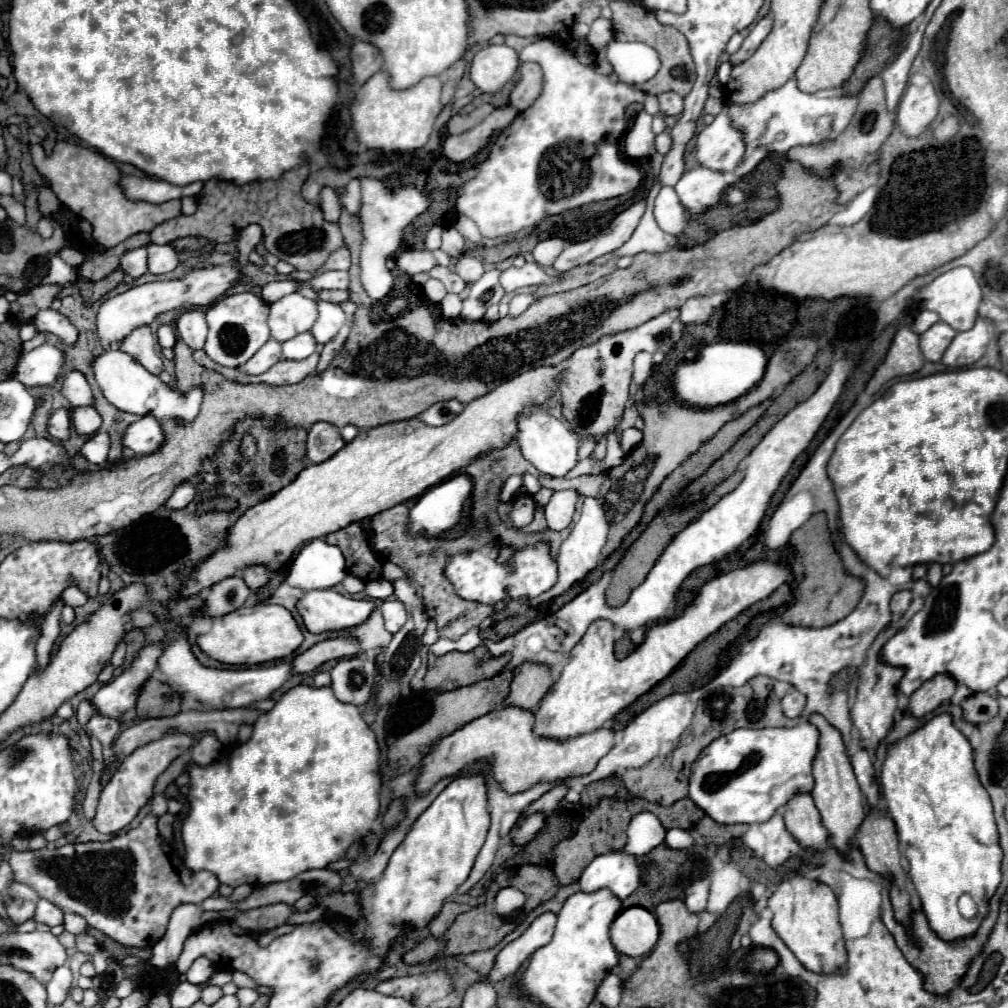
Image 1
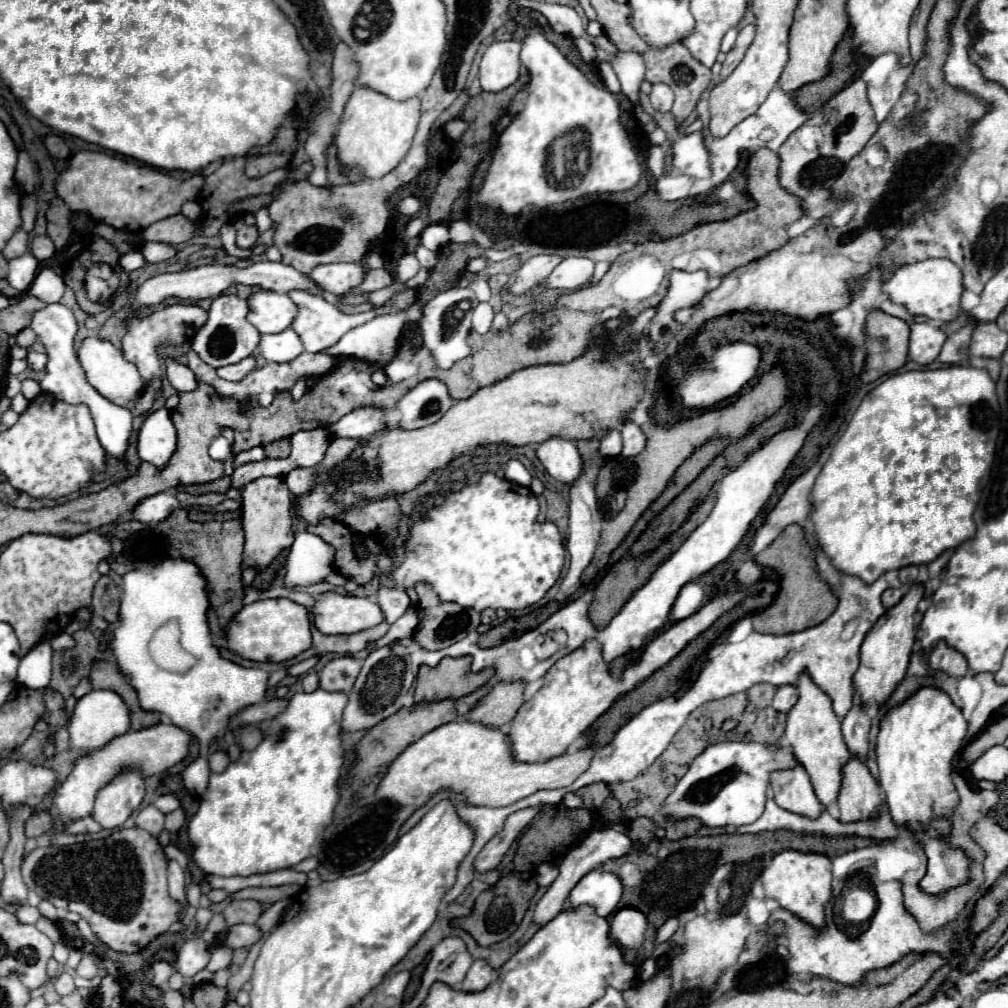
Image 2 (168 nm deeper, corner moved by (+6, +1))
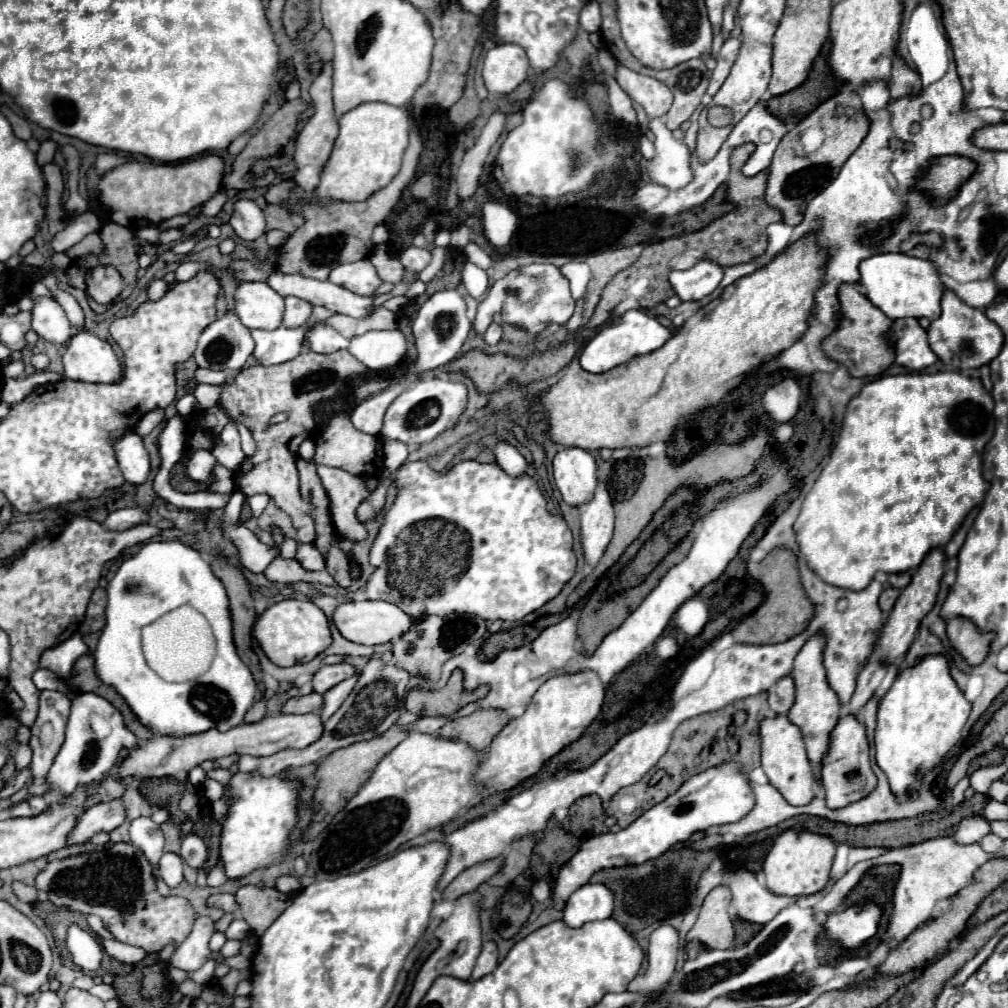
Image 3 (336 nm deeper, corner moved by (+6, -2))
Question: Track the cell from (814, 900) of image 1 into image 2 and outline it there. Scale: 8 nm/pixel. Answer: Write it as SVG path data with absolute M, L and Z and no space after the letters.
M781 851L763 871L763 889L767 899L777 901L803 923L825 929L825 903L831 899L831 859L817 853Z

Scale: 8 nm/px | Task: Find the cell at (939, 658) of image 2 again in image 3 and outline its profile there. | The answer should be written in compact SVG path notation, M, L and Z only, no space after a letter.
M961 616L947 618L947 636L971 666L987 658L991 642L995 640L993 632L981 632L971 620Z

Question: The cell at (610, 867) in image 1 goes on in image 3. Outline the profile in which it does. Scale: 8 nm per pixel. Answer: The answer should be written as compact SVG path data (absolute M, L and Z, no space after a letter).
M585 884L573 892L563 910L563 922L579 928L593 920L605 920L613 914L613 894L603 884Z

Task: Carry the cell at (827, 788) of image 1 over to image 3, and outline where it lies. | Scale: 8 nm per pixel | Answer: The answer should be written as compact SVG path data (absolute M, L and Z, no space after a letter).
M817 632L803 644L799 654L795 656L795 664L793 664L791 674L795 680L797 698L795 698L793 708L787 712L787 718L793 724L797 724L803 732L807 756L809 756L809 762L813 764L817 778L819 778L819 768L821 768L821 754L825 754L825 746L829 746L829 730L833 730L833 726L837 724L837 718L839 718L839 698L833 692L833 688L829 686L825 666L823 666L825 644L827 644L825 636Z

